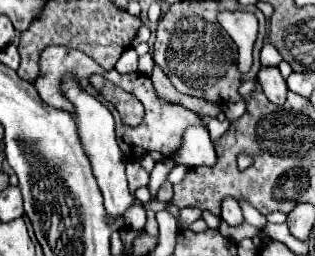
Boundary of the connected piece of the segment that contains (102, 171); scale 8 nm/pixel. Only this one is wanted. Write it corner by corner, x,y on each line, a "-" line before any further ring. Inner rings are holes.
65,76
61,88
63,88
65,96
75,104
75,122
77,122
77,128
79,128
83,148
89,154
93,174
95,174
97,184
99,184
99,188
103,192
107,216
111,220
121,220
121,218
125,218
125,212
135,204
135,196
127,188
127,178
125,178
125,162
127,160
123,158
121,150
119,150
119,144
117,144
117,138
115,138
113,116
99,100
95,100
87,92
83,92
73,76

